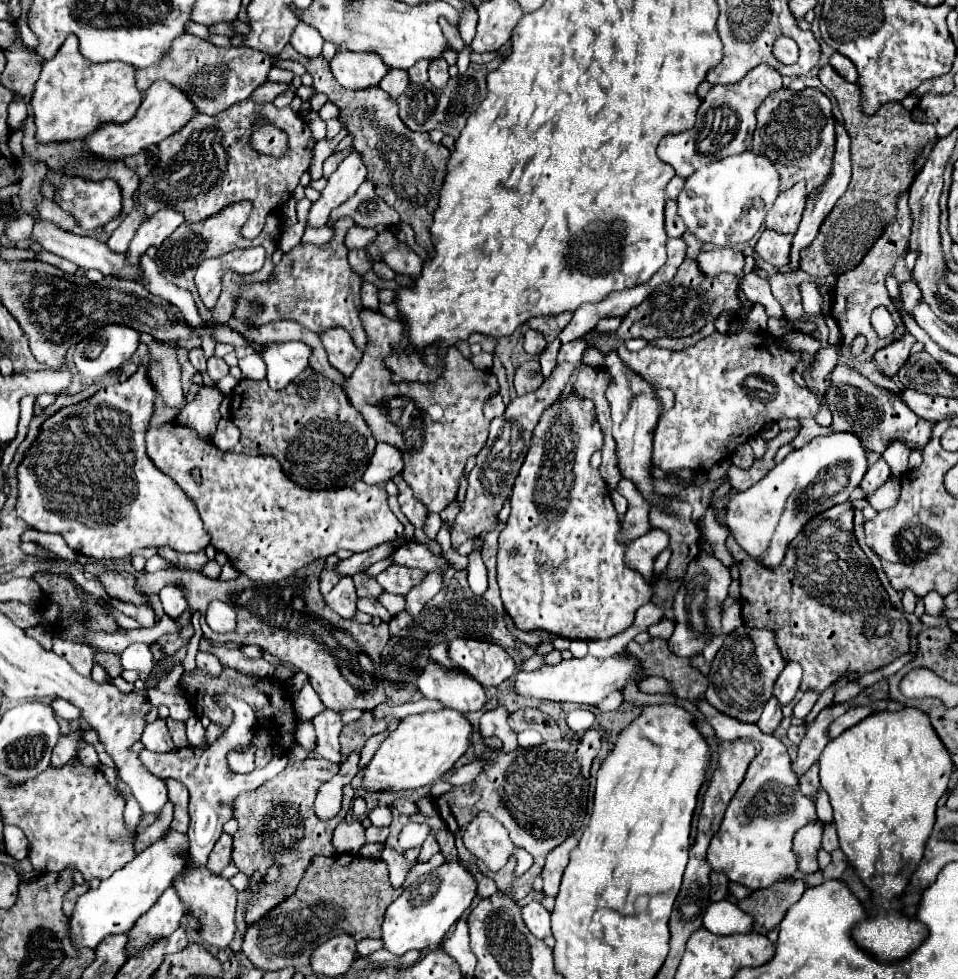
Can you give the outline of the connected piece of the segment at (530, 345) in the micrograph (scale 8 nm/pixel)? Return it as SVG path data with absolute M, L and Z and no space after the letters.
M527 330L525 332L525 352L541 354L545 350L545 346L547 346L547 342L539 330Z

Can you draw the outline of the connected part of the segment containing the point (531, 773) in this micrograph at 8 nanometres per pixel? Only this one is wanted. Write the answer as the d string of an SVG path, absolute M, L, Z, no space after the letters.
M587 730L581 742L577 744L569 744L565 740L543 742L533 748L517 748L511 754L487 750L483 758L491 760L491 764L483 768L483 772L477 776L473 784L453 788L451 792L439 796L441 800L437 808L447 828L455 836L455 844L465 846L463 832L469 820L473 820L481 810L487 810L495 820L499 820L507 828L513 844L525 848L535 858L531 870L519 880L513 880L515 858L511 858L499 872L491 872L481 860L477 860L481 872L493 878L499 890L511 892L515 900L523 900L525 896L529 896L535 878L541 876L541 870L545 866L545 856L559 842L563 842L567 836L571 836L583 826L587 814L589 768L599 748L601 748L599 730Z

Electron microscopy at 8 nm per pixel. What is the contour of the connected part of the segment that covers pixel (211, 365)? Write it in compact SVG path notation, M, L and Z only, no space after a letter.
M213 356L213 358L209 358L209 360L207 360L207 374L211 376L211 380L213 380L213 382L219 382L223 376L227 376L227 374L229 374L229 366L225 364L225 360L223 360L223 358Z

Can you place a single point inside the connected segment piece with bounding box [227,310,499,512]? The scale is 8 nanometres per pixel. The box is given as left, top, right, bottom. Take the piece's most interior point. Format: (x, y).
(440, 424)

